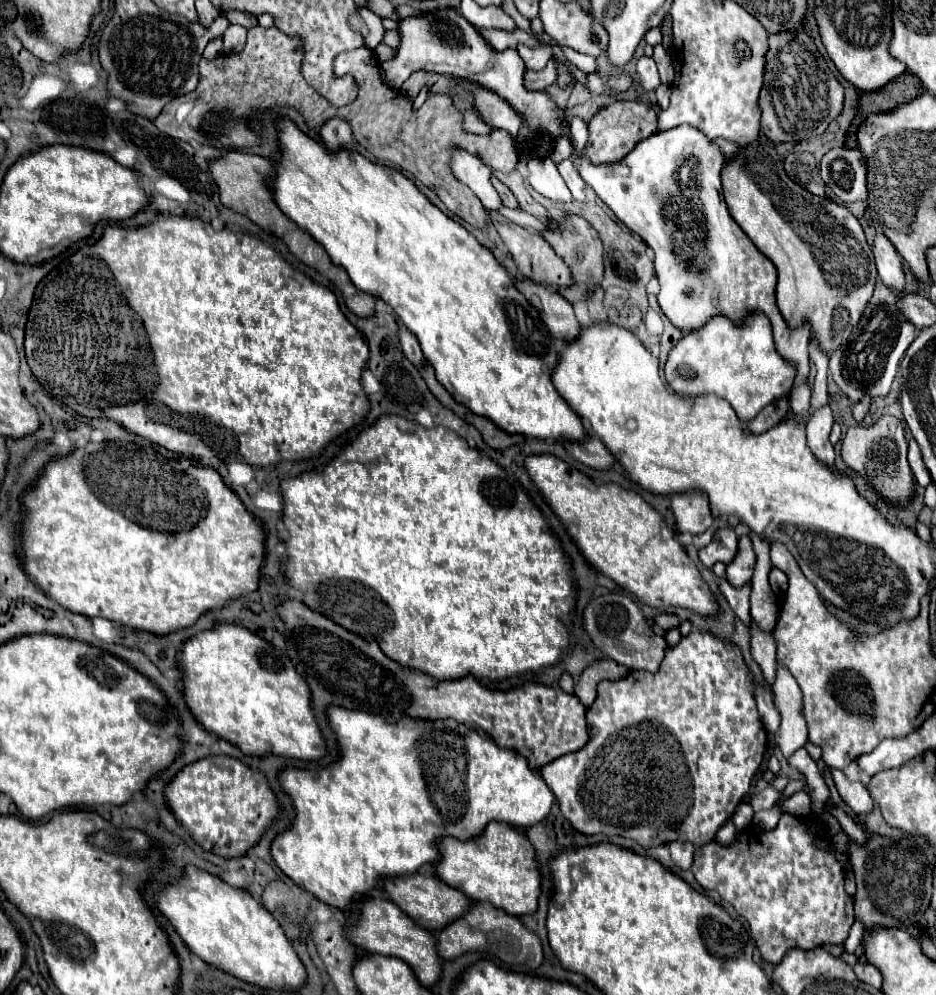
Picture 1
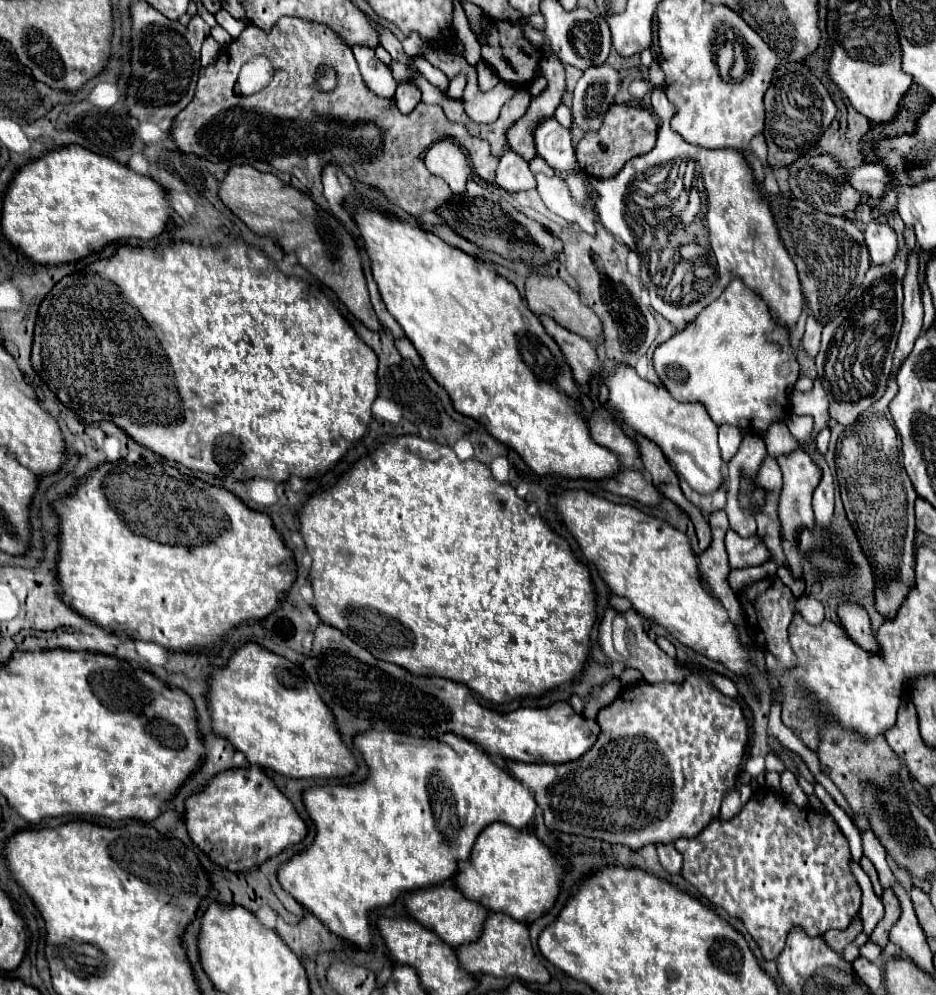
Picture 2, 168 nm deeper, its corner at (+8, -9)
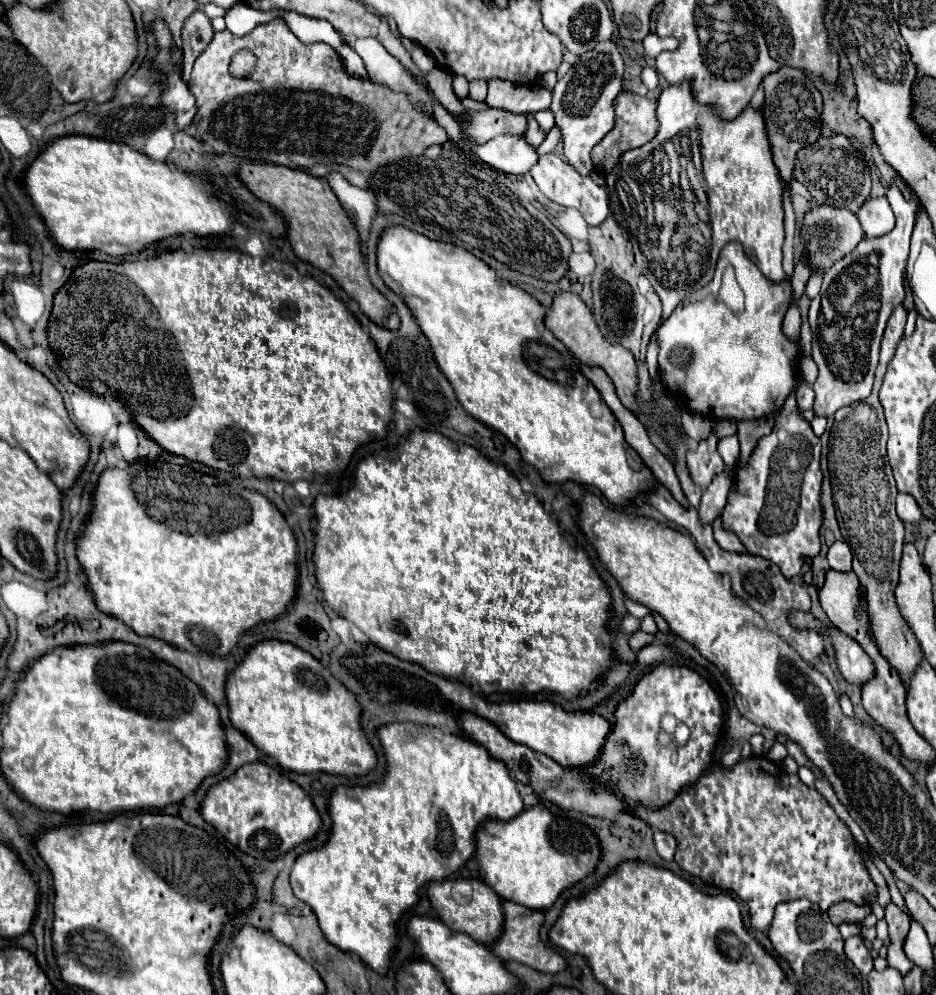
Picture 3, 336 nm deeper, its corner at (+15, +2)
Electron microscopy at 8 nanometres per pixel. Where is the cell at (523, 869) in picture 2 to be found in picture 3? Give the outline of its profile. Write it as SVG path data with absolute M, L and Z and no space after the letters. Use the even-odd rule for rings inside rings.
M536 804L508 822L486 822L476 836L476 856L482 880L494 888L500 898L532 910L548 910L564 890L596 870L602 848L592 828L556 816L544 804Z

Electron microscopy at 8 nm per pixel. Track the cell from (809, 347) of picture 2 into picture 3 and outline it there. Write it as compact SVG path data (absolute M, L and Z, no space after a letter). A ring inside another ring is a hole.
M812 270L812 276L810 276L810 280L808 280L808 284L806 284L806 296L812 300L818 292L820 292L820 282L822 282L822 274L824 272L820 272L820 270Z

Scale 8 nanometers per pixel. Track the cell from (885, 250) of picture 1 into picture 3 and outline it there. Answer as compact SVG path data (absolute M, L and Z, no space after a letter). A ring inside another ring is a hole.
M868 198L858 212L858 220L864 228L868 238L876 238L888 234L894 228L894 214L888 200L882 198Z

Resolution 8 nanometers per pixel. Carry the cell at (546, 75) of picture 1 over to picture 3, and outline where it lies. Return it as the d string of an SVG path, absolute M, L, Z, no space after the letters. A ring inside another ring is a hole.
M474 80L470 82L470 98L484 102L486 100L486 82L484 80Z

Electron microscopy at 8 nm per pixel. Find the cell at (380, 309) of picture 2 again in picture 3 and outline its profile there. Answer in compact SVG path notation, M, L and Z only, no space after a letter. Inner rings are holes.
M338 174L338 176L328 176L326 178L330 188L334 190L334 194L340 198L342 206L346 208L346 212L354 218L356 226L360 228L360 234L364 240L368 240L368 232L370 232L370 226L372 226L372 220L374 220L374 212L376 208L372 208L374 204L374 196L364 190L364 188L356 188L356 186L350 186L350 182L344 182L344 178Z

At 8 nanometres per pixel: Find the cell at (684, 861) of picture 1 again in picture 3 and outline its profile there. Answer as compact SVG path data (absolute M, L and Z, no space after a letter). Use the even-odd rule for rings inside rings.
M654 832L654 842L656 842L656 850L664 860L674 860L674 852L676 852L676 838L672 838L670 834L664 832Z

